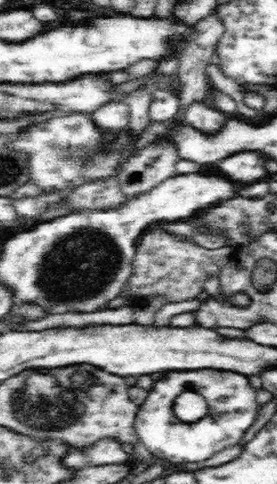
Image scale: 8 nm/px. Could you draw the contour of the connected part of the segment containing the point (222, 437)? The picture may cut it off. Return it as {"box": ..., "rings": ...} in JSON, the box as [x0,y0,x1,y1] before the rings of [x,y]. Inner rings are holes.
{"box":[133,368,259,464],"rings":[[[214,368],[202,370],[184,370],[184,372],[166,372],[148,392],[148,398],[140,406],[133,422],[136,434],[146,444],[146,448],[156,454],[160,460],[170,464],[186,462],[204,462],[216,452],[226,450],[238,444],[250,424],[256,420],[259,404],[256,401],[256,390],[250,380],[238,372],[218,372]],[[194,390],[206,397],[208,416],[198,422],[176,420],[172,412],[174,399],[184,391]]]}

